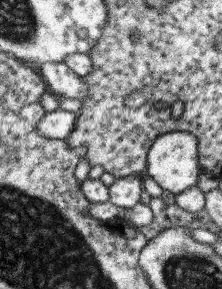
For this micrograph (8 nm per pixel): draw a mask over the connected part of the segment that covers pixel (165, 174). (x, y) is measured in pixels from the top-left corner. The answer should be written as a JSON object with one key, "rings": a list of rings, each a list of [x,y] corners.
{"rings":[[[171,131],[160,135],[148,151],[146,172],[162,190],[178,195],[190,187],[197,186],[197,180],[202,171],[198,157],[198,138],[192,132]]]}

